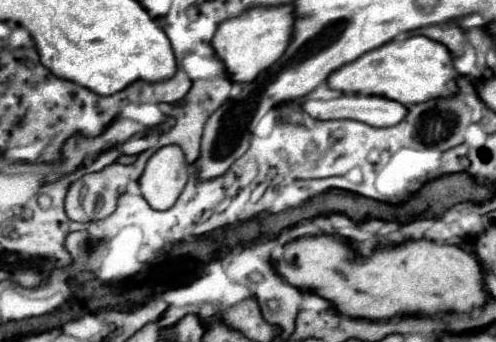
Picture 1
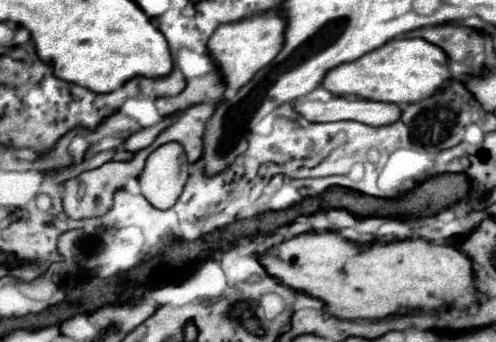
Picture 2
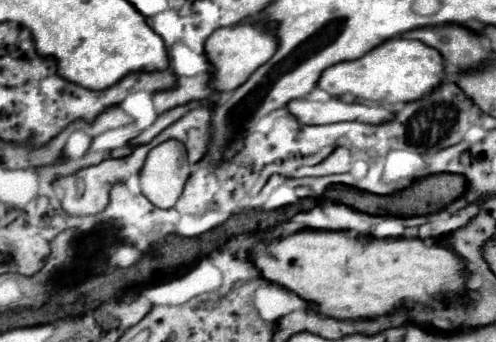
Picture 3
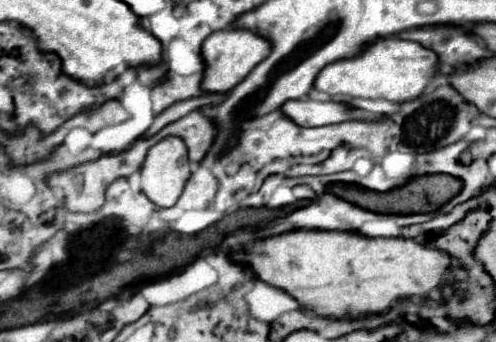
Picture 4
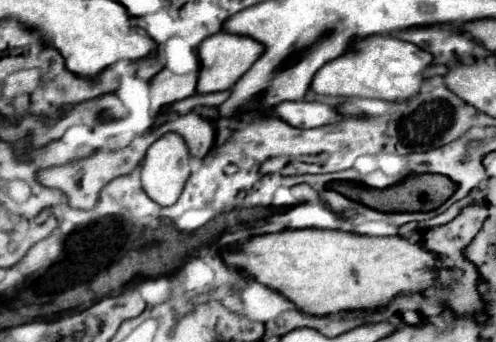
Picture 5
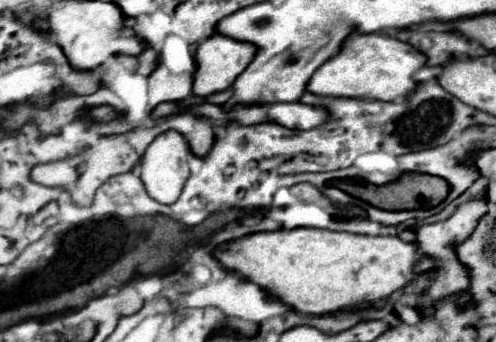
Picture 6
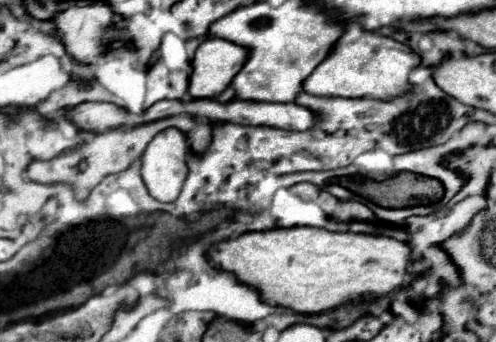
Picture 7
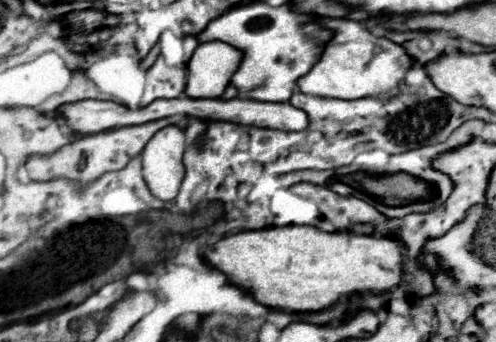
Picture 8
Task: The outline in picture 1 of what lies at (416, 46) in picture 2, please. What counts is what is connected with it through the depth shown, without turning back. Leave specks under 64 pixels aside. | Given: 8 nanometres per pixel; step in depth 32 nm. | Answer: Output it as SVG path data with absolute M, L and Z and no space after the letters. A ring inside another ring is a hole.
M410 36L406 40L390 40L378 50L360 56L352 64L344 64L328 76L328 88L342 94L366 94L396 100L400 104L418 104L436 96L448 96L456 90L456 72L452 66L452 54L440 42L426 36Z

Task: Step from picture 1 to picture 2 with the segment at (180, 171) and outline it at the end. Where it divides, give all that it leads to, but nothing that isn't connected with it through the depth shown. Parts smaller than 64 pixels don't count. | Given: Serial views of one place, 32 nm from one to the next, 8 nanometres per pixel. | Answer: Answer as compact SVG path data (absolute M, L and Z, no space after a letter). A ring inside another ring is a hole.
M168 142L158 146L146 160L140 174L140 188L144 198L160 208L168 210L176 204L182 188L190 176L190 164L186 160L184 148L178 142Z

